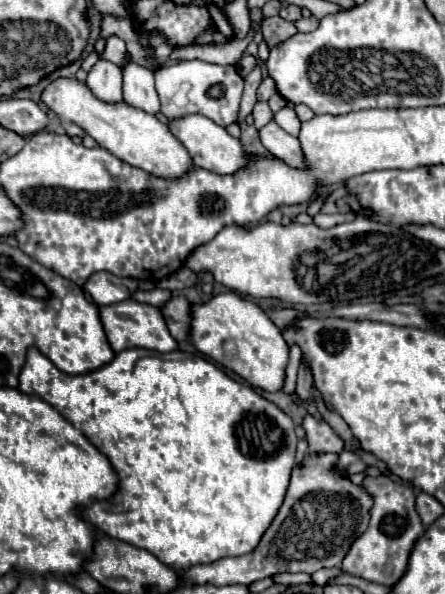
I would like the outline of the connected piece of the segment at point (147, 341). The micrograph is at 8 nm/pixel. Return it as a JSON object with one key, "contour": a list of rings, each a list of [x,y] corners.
{"contour":[[[130,299],[130,301],[116,303],[116,305],[100,307],[100,315],[102,315],[102,323],[106,329],[108,341],[116,353],[126,351],[126,347],[146,347],[146,349],[158,351],[158,353],[178,349],[176,339],[170,335],[166,321],[162,319],[162,311],[154,305],[146,305],[146,303],[138,303],[138,301]]]}

